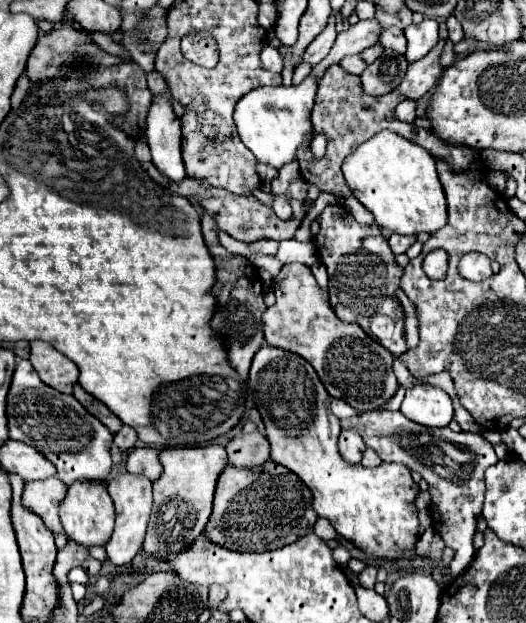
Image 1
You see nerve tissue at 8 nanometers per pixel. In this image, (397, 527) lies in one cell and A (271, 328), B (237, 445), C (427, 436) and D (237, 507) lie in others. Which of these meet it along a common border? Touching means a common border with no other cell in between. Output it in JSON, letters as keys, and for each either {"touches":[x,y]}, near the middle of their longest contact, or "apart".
{"A":{"touches":[307,361]},"B":{"touches":[269,445]},"C":{"touches":[399,463]},"D":{"touches":[302,480]}}

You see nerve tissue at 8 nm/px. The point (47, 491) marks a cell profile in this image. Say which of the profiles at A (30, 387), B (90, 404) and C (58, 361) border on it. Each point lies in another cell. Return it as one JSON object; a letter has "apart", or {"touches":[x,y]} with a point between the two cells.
{"A":{"touches":[61,480]},"B":"apart","C":"apart"}

